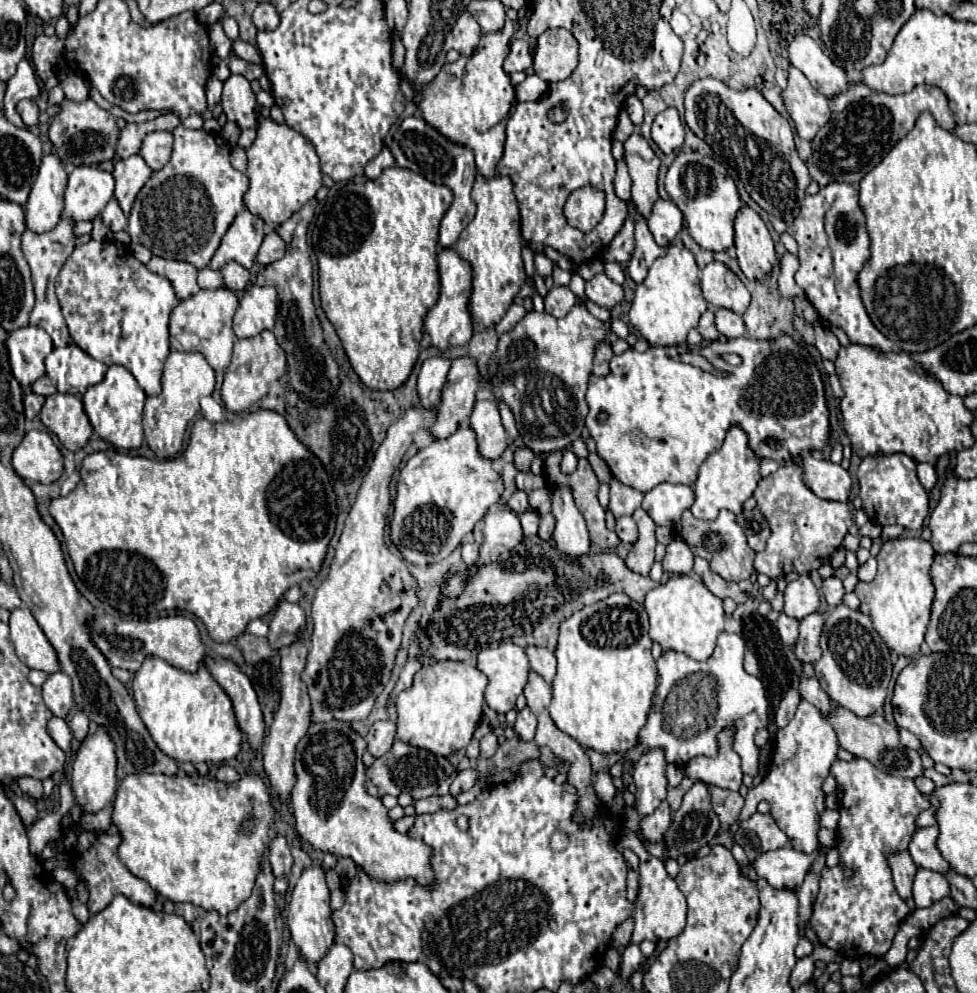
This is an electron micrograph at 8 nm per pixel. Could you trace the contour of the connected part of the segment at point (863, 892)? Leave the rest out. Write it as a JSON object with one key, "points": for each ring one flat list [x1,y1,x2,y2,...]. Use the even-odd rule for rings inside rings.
{"points":[[837,759,831,765,831,775,837,781,837,789,843,791,837,827,837,851,841,863,837,867,821,869,811,927,815,929,819,943,837,951,841,957,883,957,903,919,911,913,907,903,897,895,885,855,891,853,891,849,907,849,911,833,917,829,917,815,929,809,931,803,919,793,913,779,883,773,867,759],[843,869,851,869,851,877,843,877]]}

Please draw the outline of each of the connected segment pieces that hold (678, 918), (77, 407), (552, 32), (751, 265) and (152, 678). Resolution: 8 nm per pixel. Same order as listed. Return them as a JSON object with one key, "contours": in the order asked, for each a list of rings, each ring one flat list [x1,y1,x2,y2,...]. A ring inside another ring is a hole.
{"contours":[[[623,829,623,837,619,837,619,845,621,847,629,847,631,851,637,853,639,857,639,895,635,901,635,913,633,913,633,935,629,943,641,943,641,941,669,941,671,937,677,937,683,931,685,925,685,911,687,911,687,903,683,893,679,891,675,879,671,879,665,871,665,863,659,861,657,857,651,857,643,843,639,841,637,833]],[[69,393,49,395,41,409,41,421,69,451,83,449,93,433,91,423,83,411,81,397]],[[547,29,537,37,533,69,543,81,563,81,577,67,579,43,567,29]],[[743,205,733,221,735,253,747,279,761,279,775,263,773,239,767,225,749,205]],[[151,657,135,673,133,699,157,747,179,763,223,763,241,749,243,735,237,727,231,699,207,667,199,667,197,673,185,673,159,657]]]}

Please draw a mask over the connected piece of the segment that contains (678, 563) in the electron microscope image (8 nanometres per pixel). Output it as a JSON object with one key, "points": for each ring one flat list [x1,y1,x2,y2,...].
{"points":[[675,539,667,545,667,553,663,557,663,569,665,569,665,573,691,575,693,553,687,549,687,545,683,541]]}

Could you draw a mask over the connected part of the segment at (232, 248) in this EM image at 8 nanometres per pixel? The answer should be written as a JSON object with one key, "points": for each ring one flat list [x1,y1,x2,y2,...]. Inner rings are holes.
{"points":[[243,209,235,217,231,227,227,229,217,253,213,255,213,259,209,263,209,269,221,269,229,261,239,263,245,269,251,269,255,255,261,247,261,241,265,237,263,225,265,223,257,215]]}

